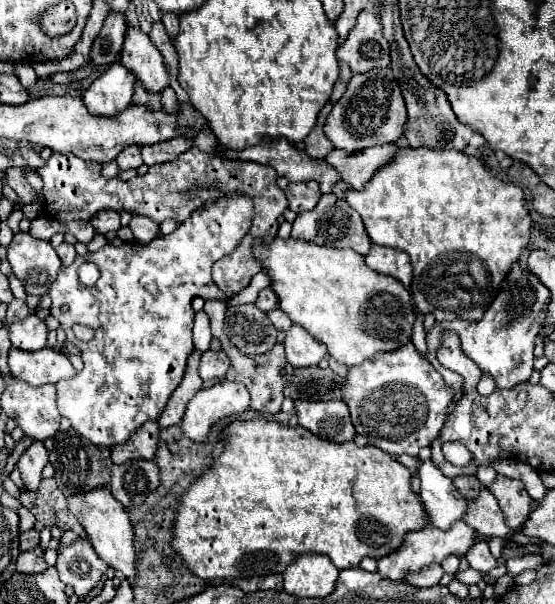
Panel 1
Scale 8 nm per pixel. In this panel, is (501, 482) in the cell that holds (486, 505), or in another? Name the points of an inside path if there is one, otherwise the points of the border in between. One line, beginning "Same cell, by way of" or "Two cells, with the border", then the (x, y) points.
Two cells, with the border (488, 487), (503, 511), (505, 524), (514, 531)

